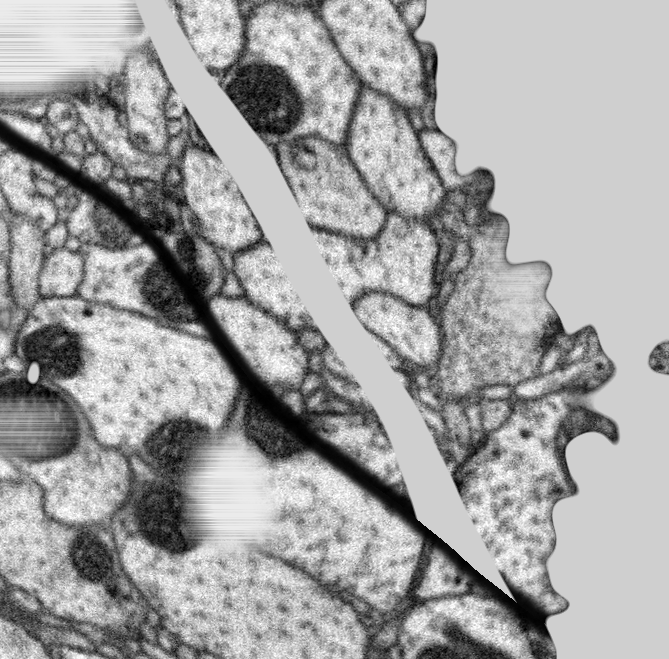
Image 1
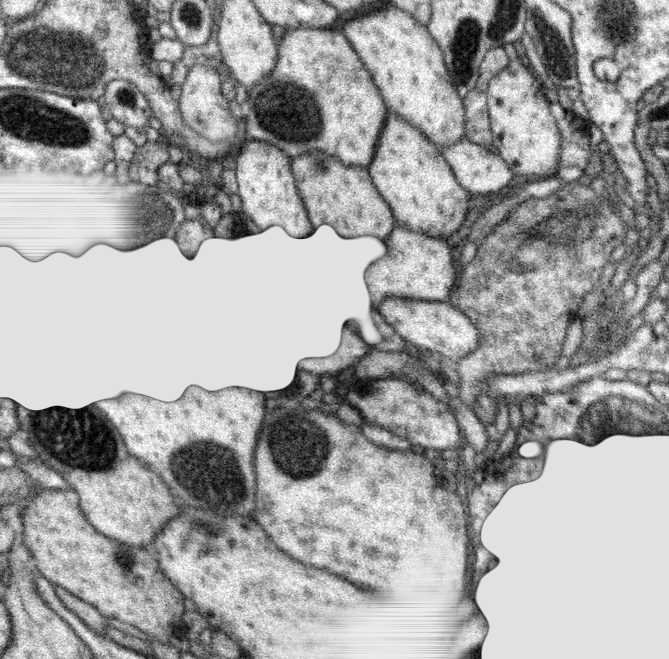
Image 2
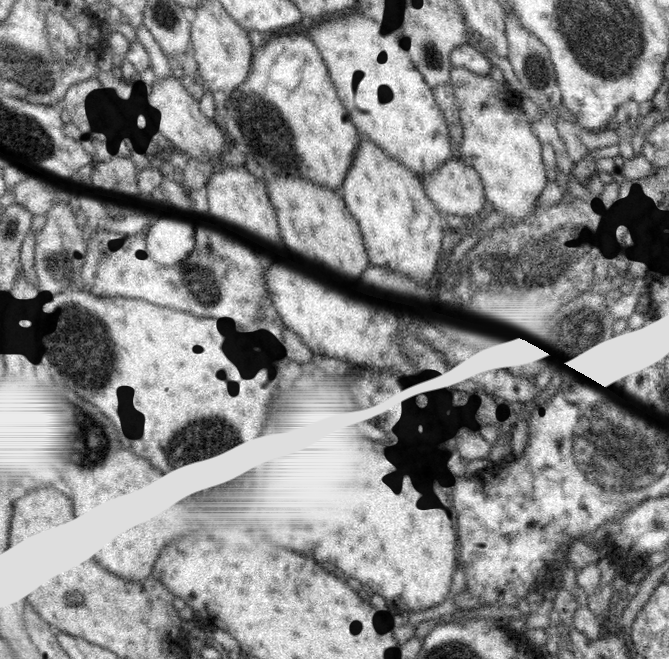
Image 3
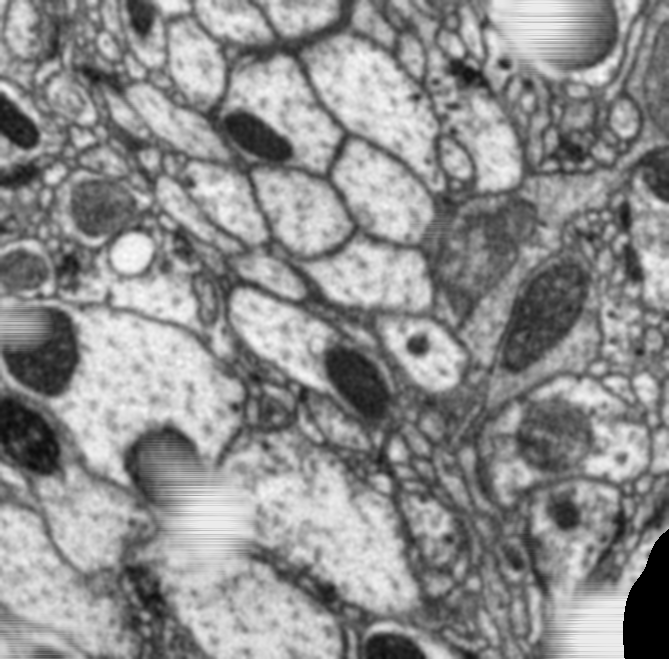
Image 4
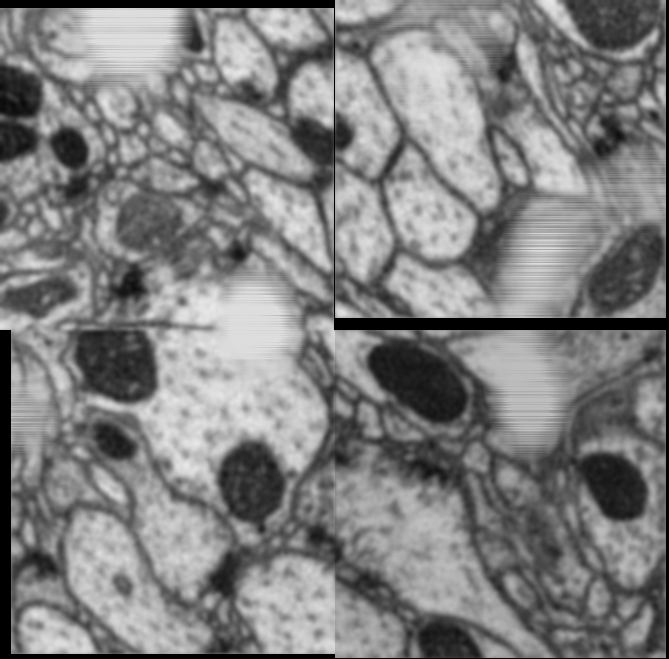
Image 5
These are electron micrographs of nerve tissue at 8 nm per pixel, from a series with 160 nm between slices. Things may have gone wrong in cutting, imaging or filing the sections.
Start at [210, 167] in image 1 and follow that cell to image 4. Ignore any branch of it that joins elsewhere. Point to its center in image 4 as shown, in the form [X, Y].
[219, 190]

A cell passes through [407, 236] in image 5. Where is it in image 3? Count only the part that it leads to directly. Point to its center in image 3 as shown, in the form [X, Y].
[398, 226]

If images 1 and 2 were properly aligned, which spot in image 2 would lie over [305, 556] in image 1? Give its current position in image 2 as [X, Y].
[343, 563]

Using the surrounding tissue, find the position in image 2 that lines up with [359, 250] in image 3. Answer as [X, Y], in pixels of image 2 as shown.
[388, 231]

